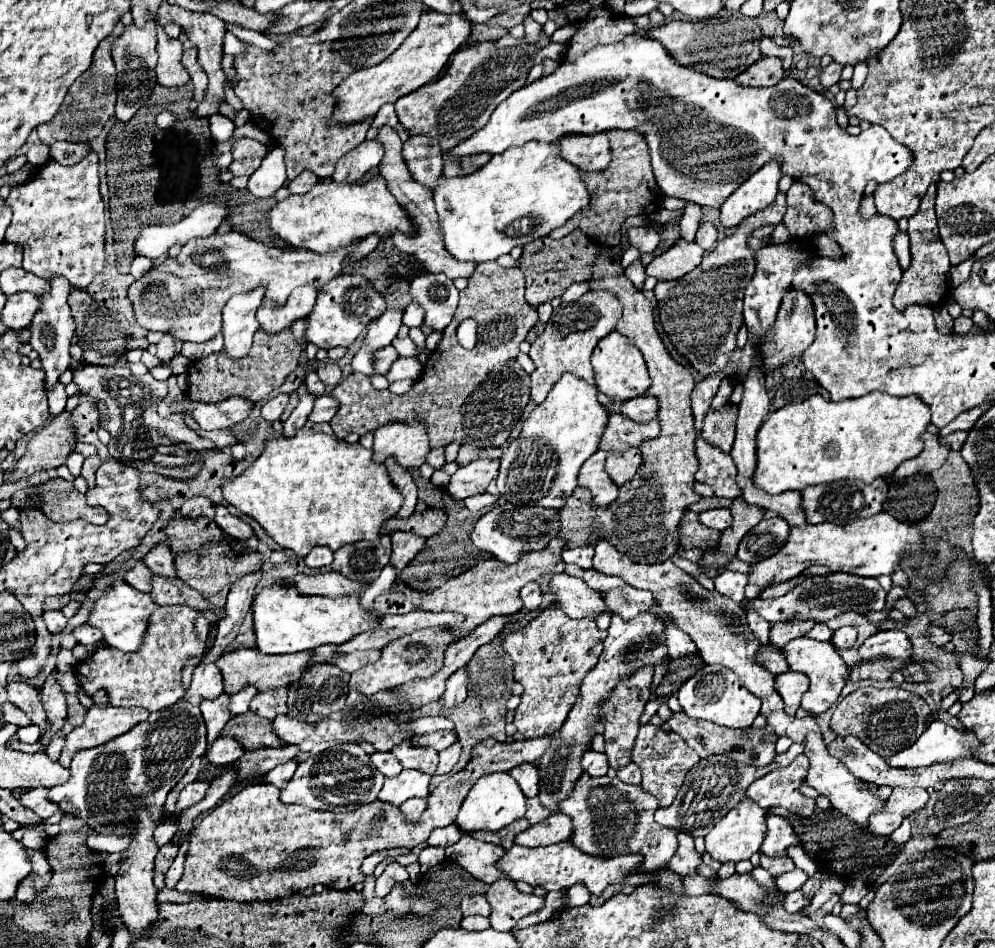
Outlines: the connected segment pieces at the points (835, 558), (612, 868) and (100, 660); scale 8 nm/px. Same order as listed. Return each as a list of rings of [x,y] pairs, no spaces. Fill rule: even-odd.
[[[879,513],[875,517],[859,519],[849,525],[835,525],[835,523],[795,525],[789,531],[787,545],[783,545],[779,553],[753,565],[753,571],[749,573],[747,599],[757,599],[769,585],[789,581],[811,565],[827,565],[831,571],[875,579],[881,575],[893,575],[893,567],[899,565],[901,551],[905,551],[909,557],[919,555],[921,559],[927,559],[927,555],[923,553],[921,533],[913,525],[901,523],[889,513]]]
[[[565,841],[565,843],[549,845],[549,847],[513,845],[497,865],[513,881],[525,881],[533,887],[543,887],[547,891],[569,889],[575,883],[583,883],[587,889],[591,889],[591,895],[599,897],[607,889],[607,885],[621,883],[631,873],[641,873],[641,869],[639,869],[641,861],[643,861],[643,857],[633,855],[633,853],[619,855],[619,857],[595,857],[595,855],[575,849],[575,845]]]
[[[169,605],[159,607],[149,621],[143,647],[137,653],[123,653],[119,649],[101,647],[87,661],[79,663],[75,675],[81,687],[93,695],[99,689],[105,689],[111,705],[115,707],[145,707],[149,711],[159,711],[171,707],[177,699],[183,697],[185,689],[181,687],[181,669],[191,657],[203,657],[211,621],[207,621],[199,611],[187,605]]]

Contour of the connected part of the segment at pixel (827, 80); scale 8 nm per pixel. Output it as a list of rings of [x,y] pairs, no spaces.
[[[829,63],[823,71],[821,71],[821,85],[825,89],[829,89],[831,85],[835,85],[839,79],[841,79],[841,71],[843,67],[839,63]]]

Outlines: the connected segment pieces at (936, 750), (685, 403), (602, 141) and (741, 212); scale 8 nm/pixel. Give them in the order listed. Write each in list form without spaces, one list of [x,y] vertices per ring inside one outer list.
[[[933,721],[927,731],[907,749],[887,757],[887,765],[901,769],[927,767],[941,761],[955,761],[957,757],[971,757],[979,741],[969,731],[957,731],[941,721]]]
[[[601,247],[601,255],[595,261],[591,289],[609,289],[623,303],[623,317],[619,319],[617,331],[629,337],[641,355],[647,361],[651,387],[649,395],[659,399],[659,415],[661,435],[657,439],[645,441],[639,449],[643,453],[643,465],[639,467],[635,479],[619,489],[619,497],[607,505],[597,507],[591,501],[591,493],[585,487],[577,487],[573,497],[567,499],[567,505],[561,509],[561,537],[567,539],[567,549],[579,545],[595,545],[595,541],[609,541],[619,553],[629,557],[645,559],[645,563],[661,563],[669,559],[679,549],[679,523],[689,505],[701,501],[703,497],[695,493],[695,469],[699,469],[699,461],[695,457],[695,427],[691,413],[691,389],[695,387],[693,375],[687,367],[679,365],[667,353],[653,321],[653,307],[649,299],[643,297],[631,281],[623,275],[619,263],[609,261],[609,247]]]
[[[605,133],[567,135],[557,143],[561,155],[583,171],[603,171],[611,161],[611,147]]]
[[[771,161],[753,173],[721,207],[721,227],[737,227],[745,217],[765,209],[777,197],[777,183],[781,179],[781,167]]]

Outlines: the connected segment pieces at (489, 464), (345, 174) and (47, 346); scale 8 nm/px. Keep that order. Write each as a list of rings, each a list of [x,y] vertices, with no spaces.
[[[499,459],[473,461],[473,463],[461,467],[451,477],[451,483],[447,485],[447,491],[455,499],[467,499],[471,495],[485,493],[489,483],[497,477],[497,473],[499,473]]]
[[[363,141],[337,161],[333,181],[359,181],[371,167],[377,167],[383,157],[383,145],[379,141]]]
[[[55,277],[55,279],[47,279],[51,283],[51,293],[41,295],[41,309],[39,313],[33,317],[33,323],[29,327],[31,331],[31,347],[39,353],[41,359],[41,369],[45,373],[43,377],[43,385],[45,389],[53,389],[59,383],[59,377],[65,369],[69,369],[71,357],[69,357],[69,345],[71,345],[71,337],[75,335],[75,321],[71,317],[69,305],[67,305],[67,295],[71,285],[67,283],[67,279],[63,277]]]

